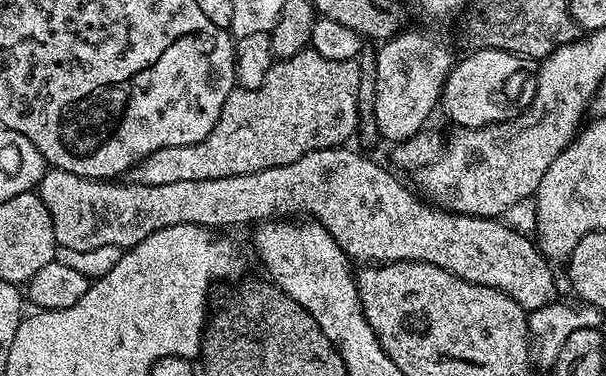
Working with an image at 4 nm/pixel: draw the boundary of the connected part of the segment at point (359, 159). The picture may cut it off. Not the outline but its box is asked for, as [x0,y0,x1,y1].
[37,145,558,312]

